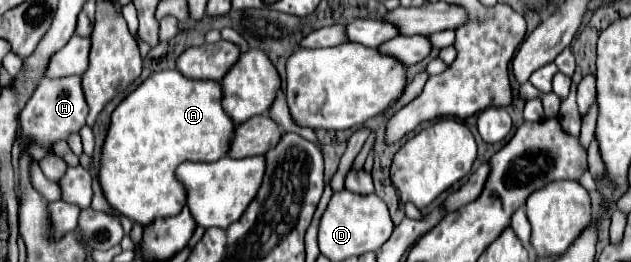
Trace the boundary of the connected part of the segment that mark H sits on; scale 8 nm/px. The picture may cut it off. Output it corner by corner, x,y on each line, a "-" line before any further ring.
67,76
67,78
59,78
59,80
43,78
19,114
21,126
23,126
23,136
27,136
27,134
33,136
35,144
41,144
41,146
53,144
59,138
65,140
69,132
79,132
81,126
85,126
87,112
89,112
89,108
87,108
83,90
81,90
79,76

